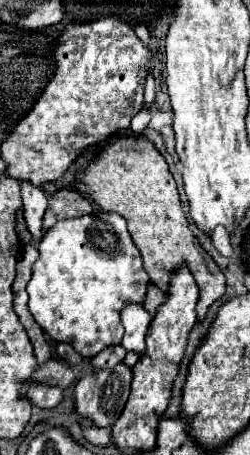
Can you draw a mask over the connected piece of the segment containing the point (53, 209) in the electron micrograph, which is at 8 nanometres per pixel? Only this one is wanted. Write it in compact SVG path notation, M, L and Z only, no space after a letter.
M59 190L49 196L49 208L43 218L43 230L49 230L59 220L79 218L79 216L85 216L91 212L93 212L91 202L85 200L81 194Z

